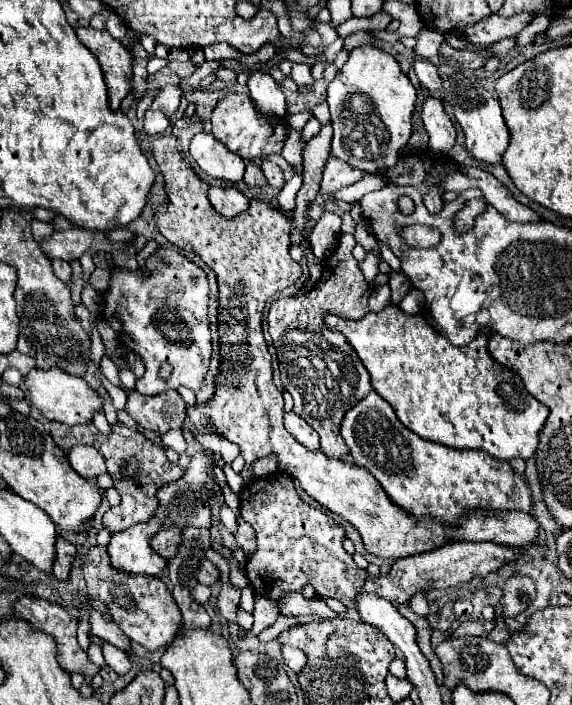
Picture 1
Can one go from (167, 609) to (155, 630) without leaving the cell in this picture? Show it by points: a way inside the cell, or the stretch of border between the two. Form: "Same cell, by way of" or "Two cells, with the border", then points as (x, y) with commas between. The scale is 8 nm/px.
Same cell, by way of (163, 619)

